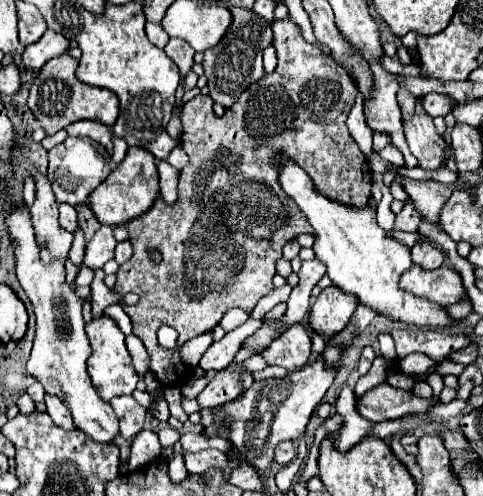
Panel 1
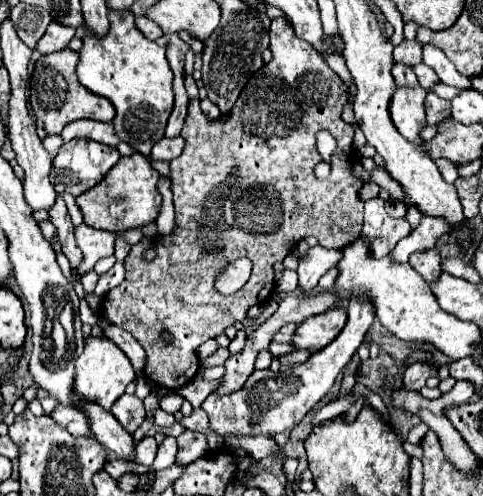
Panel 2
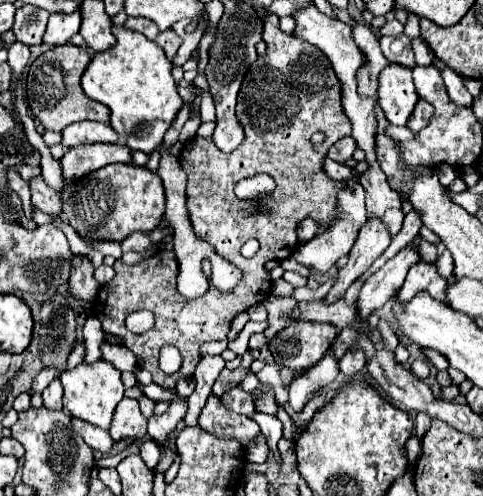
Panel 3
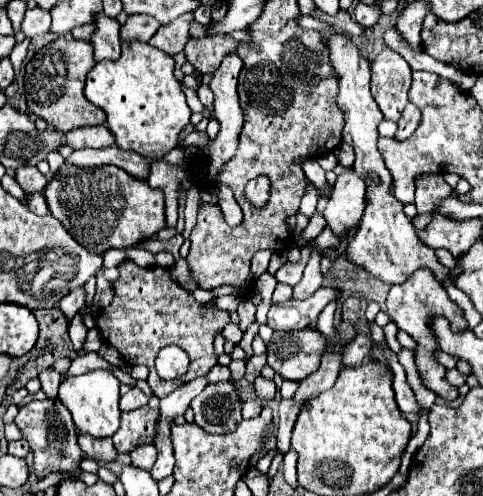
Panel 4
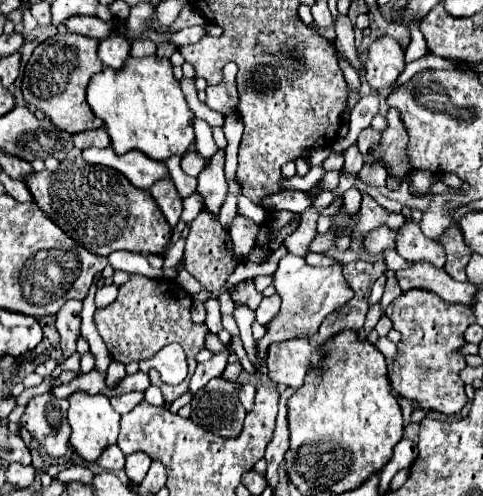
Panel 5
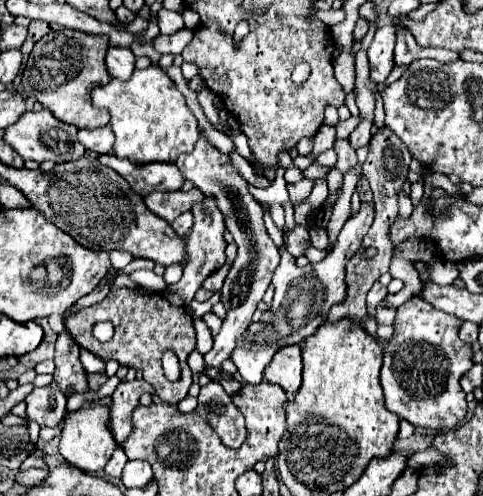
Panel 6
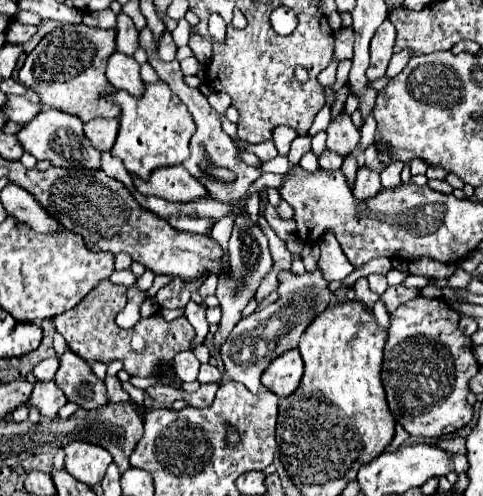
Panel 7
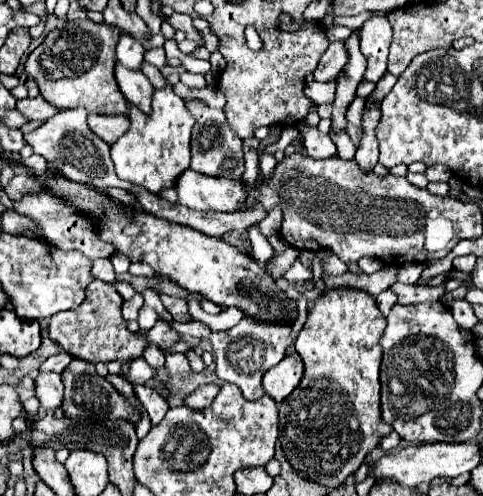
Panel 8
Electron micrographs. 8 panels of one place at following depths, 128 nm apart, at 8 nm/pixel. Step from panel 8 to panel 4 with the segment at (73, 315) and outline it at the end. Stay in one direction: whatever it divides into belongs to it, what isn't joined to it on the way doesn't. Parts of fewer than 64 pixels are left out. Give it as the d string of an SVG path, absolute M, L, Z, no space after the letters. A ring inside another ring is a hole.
M124 262L120 266L120 278L114 282L114 302L100 310L98 312L98 318L96 318L96 328L100 332L100 336L104 338L104 342L108 342L112 348L116 348L122 358L126 360L126 364L134 366L134 364L144 364L150 368L150 376L148 376L148 384L152 388L152 392L158 396L158 398L164 398L168 396L170 392L174 392L178 386L198 378L198 376L204 376L212 370L212 366L216 364L216 352L214 352L214 334L218 330L222 330L228 322L230 322L230 316L228 312L222 312L222 310L214 310L210 306L202 306L198 304L192 294L182 288L180 285L171 278L168 269L160 266L150 266L150 268L140 268L136 266L134 262ZM164 344L176 344L176 346L182 346L182 350L188 354L190 358L190 368L188 372L180 378L180 382L162 382L158 380L158 374L154 370L154 356L160 352L160 348L164 348Z

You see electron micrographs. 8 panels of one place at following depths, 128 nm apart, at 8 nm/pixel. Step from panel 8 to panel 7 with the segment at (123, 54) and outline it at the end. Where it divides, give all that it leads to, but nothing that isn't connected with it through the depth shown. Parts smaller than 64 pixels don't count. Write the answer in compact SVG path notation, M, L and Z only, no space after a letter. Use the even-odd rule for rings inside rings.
M126 14L118 16L116 32L118 32L118 36L116 36L116 50L126 54L126 56L134 56L134 52L138 48L138 30L136 30L134 22Z

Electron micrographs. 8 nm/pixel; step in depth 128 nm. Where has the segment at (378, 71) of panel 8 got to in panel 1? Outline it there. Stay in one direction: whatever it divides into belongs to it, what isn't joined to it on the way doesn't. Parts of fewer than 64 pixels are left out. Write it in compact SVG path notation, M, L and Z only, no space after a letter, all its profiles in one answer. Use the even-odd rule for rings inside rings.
M412 114L410 118L402 118L402 122L410 152L418 158L420 168L424 170L440 168L444 154L444 140L436 132L432 118L428 114Z

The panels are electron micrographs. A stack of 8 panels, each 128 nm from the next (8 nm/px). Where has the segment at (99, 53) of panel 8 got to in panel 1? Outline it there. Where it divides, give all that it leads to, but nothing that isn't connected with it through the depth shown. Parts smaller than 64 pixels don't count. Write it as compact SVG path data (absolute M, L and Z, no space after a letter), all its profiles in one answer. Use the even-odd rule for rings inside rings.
M68 54L56 56L38 70L38 74L32 82L30 96L28 96L28 108L32 110L36 120L42 124L46 134L56 134L58 130L62 130L68 124L78 122L78 120L98 120L106 126L112 126L118 118L116 94L80 82L74 74L76 62L78 60L74 60Z

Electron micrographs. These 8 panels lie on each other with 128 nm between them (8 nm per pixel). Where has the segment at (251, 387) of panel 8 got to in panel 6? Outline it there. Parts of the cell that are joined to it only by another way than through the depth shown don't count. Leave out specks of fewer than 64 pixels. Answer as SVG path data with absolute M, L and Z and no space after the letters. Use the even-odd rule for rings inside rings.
M362 202L360 210L356 214L352 214L348 218L348 222L344 224L332 254L328 254L318 264L308 264L304 268L298 268L294 264L294 258L286 250L279 250L282 258L280 258L280 264L272 278L276 292L274 292L270 310L264 312L258 322L252 322L248 326L248 330L240 336L240 340L236 340L236 348L232 350L232 356L230 356L230 360L236 364L238 374L242 376L242 380L246 384L260 384L262 372L268 366L268 362L272 360L272 356L284 346L302 344L304 338L312 336L316 332L316 328L326 320L328 310L334 304L344 300L344 296L346 296L346 286L344 286L346 262L358 250L360 240L364 238L364 234L372 226L372 222L374 222L374 206L370 202ZM265 212L263 218L265 227L267 229L270 238L275 243L276 247L280 249L281 245L283 244L282 231L279 230L278 227L274 224L269 212Z

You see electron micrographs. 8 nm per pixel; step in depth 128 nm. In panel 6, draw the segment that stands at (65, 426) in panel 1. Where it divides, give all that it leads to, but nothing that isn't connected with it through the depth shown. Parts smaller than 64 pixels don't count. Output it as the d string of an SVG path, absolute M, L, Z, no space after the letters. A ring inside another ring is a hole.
M116 448L114 456L108 460L108 464L106 464L104 472L106 472L110 478L120 478L120 474L122 474L122 468L124 468L124 464L126 464L126 462L128 462L128 458L124 456L124 450Z

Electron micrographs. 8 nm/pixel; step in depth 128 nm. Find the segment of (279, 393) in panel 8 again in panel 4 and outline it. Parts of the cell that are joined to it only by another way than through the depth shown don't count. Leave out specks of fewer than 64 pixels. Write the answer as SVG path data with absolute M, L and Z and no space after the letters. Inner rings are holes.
M316 328L274 332L268 344L268 366L284 380L300 382L320 366L326 340Z

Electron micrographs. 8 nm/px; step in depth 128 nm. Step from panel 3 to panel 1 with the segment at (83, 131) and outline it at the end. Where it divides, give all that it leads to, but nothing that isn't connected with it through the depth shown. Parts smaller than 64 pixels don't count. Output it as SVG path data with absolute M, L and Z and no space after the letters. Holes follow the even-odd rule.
M80 120L66 128L70 136L84 136L100 142L108 152L112 152L112 130L96 120Z

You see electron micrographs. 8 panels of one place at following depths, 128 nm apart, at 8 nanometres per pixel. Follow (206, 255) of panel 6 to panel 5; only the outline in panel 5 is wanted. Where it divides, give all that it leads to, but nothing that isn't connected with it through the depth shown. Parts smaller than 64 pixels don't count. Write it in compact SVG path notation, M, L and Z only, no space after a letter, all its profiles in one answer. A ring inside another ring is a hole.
M224 150L214 154L210 158L208 168L202 170L202 174L198 176L196 194L204 202L202 210L212 212L212 216L218 216L218 212L228 196L228 182L224 176Z

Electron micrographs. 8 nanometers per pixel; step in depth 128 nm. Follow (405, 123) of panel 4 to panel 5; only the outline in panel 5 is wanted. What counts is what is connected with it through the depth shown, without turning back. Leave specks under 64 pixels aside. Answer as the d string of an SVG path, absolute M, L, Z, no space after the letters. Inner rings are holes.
M390 108L386 114L386 122L388 122L388 126L382 132L380 144L376 148L370 148L364 162L368 162L368 164L384 162L388 176L396 176L400 182L404 182L406 176L412 172L412 166L408 164L408 156L406 156L408 134L404 130L398 110Z

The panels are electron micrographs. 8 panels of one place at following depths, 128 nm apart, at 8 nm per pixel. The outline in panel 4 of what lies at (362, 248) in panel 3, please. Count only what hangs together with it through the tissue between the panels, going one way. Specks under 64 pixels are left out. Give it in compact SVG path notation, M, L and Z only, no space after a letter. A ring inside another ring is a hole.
M322 286L320 290L316 290L306 300L288 300L288 302L272 306L270 312L268 312L266 324L272 330L280 330L280 332L290 332L290 330L302 330L302 328L308 328L308 326L316 326L318 314L334 298L338 298L338 292L334 288Z

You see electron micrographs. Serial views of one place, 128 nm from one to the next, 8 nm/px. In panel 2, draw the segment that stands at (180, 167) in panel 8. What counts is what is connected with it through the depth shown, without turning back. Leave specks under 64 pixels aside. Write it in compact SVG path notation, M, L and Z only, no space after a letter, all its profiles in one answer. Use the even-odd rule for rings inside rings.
M128 9L122 11L108 10L110 32L100 40L94 36L84 38L84 48L80 50L80 64L78 64L78 80L84 88L94 92L96 96L108 98L114 108L114 128L122 142L130 144L136 152L148 156L152 146L164 138L164 128L174 104L172 92L172 70L168 68L168 60L164 56L164 48L144 38L144 34L135 26L135 17Z

